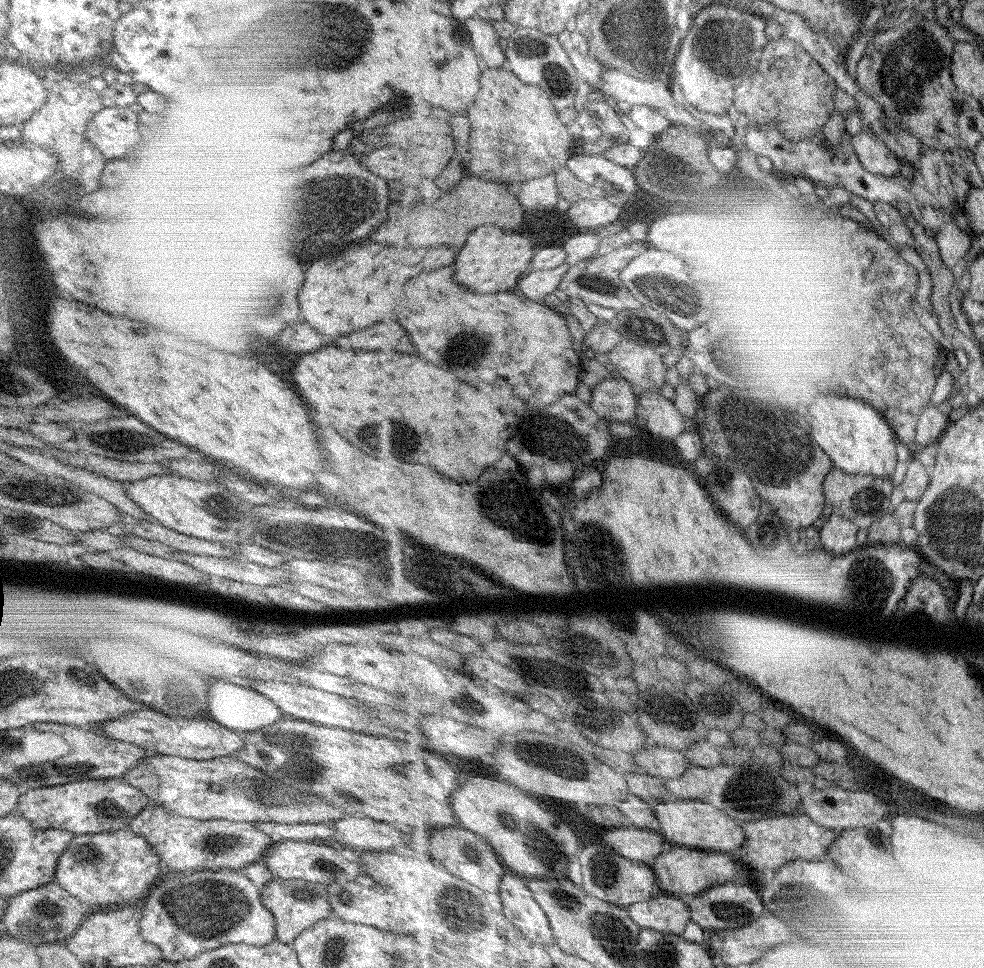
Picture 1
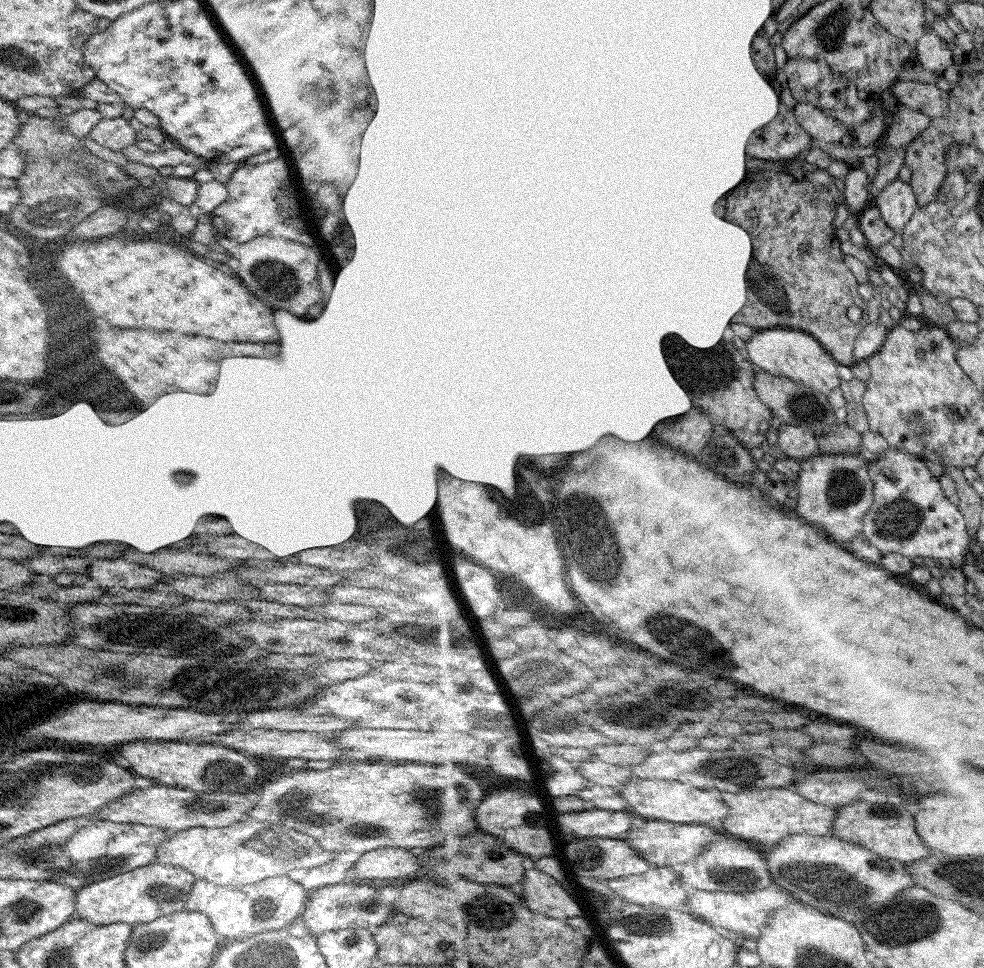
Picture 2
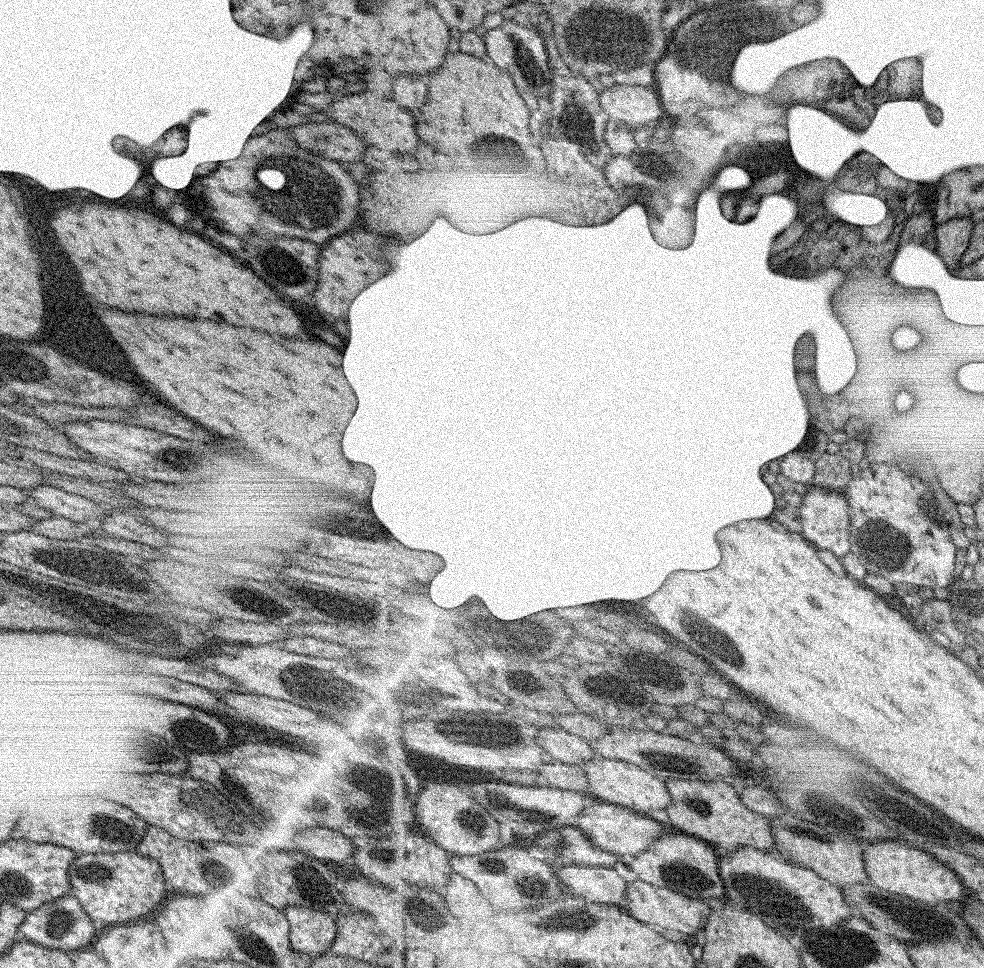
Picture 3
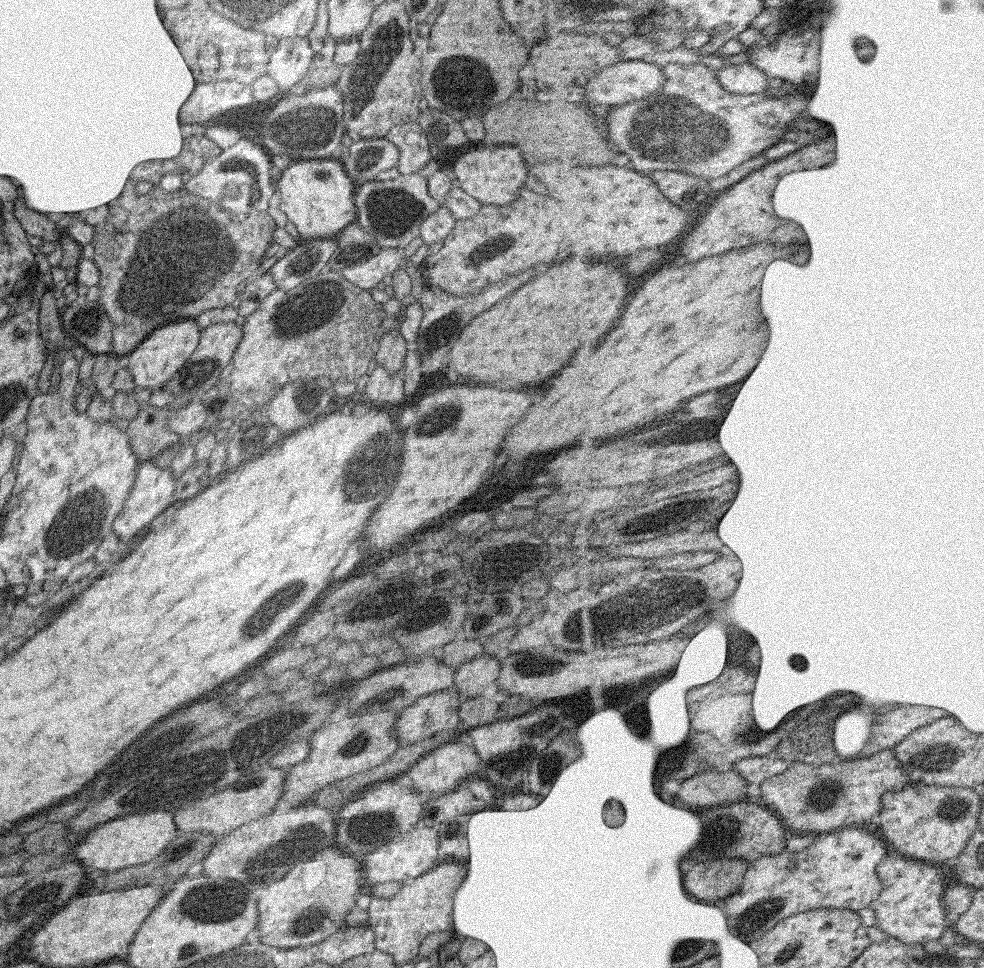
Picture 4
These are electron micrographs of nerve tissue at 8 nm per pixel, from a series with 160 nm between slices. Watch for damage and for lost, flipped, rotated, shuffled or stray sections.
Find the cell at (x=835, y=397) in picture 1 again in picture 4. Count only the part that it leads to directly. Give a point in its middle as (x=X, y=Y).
(x=153, y=362)

